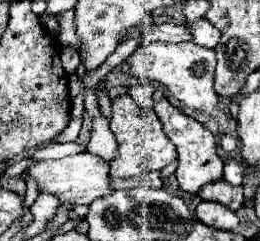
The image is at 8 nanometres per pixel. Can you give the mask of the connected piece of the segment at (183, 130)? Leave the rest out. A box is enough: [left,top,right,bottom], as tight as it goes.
[154,92,224,194]

